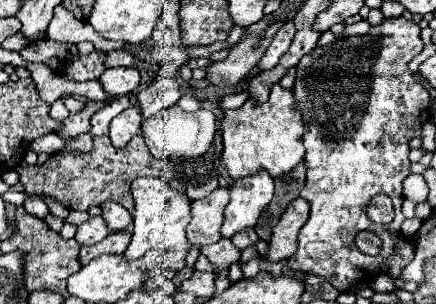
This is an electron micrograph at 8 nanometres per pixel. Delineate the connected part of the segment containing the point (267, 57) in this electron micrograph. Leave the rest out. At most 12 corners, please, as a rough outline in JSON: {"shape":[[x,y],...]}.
{"shape":[[284,22],[272,38],[258,70],[270,70],[290,48],[294,22]]}

